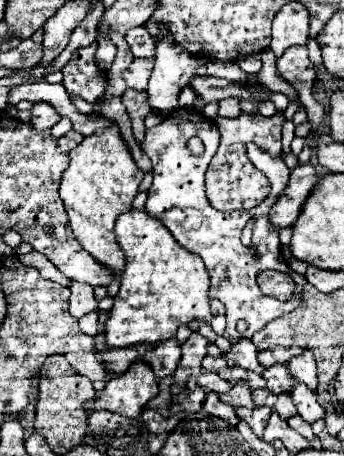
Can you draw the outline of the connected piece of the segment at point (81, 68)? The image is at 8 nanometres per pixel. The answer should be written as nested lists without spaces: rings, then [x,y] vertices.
[[[97,43],[77,49],[63,68],[63,86],[69,94],[77,94],[87,102],[95,102],[105,94],[107,78],[97,66]]]

